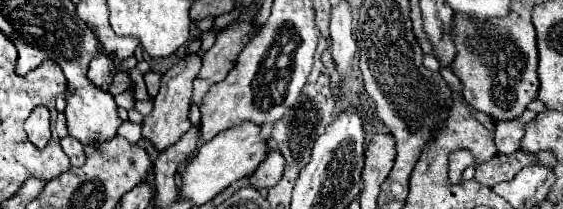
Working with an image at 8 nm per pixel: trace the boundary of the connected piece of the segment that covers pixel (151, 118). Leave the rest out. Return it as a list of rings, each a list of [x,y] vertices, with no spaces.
[[[197,53],[183,55],[161,79],[159,95],[153,99],[153,111],[143,119],[143,137],[153,141],[153,145],[163,151],[169,145],[177,143],[185,131],[191,127],[189,123],[189,105],[191,105],[191,87],[195,81],[195,75],[201,69],[201,57]]]

